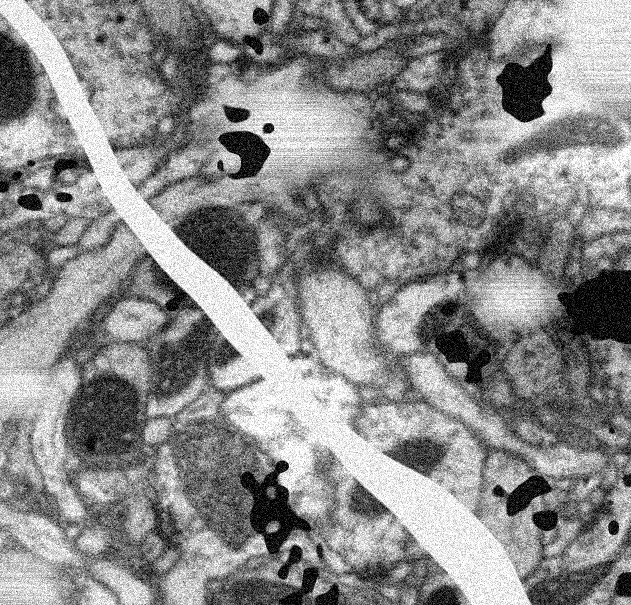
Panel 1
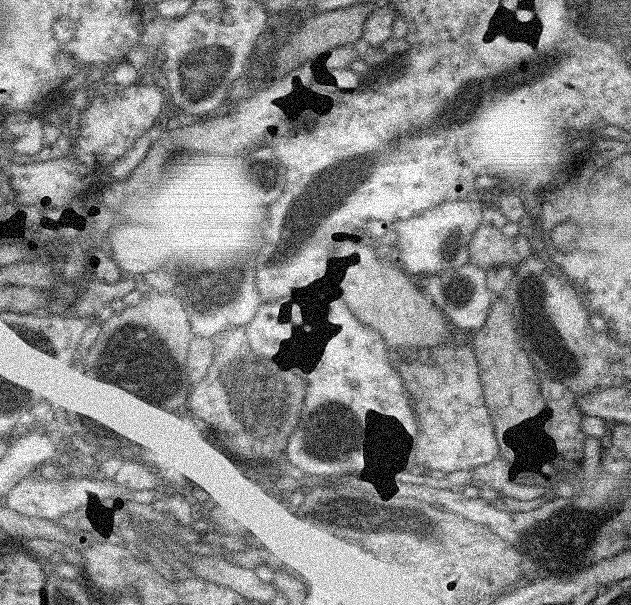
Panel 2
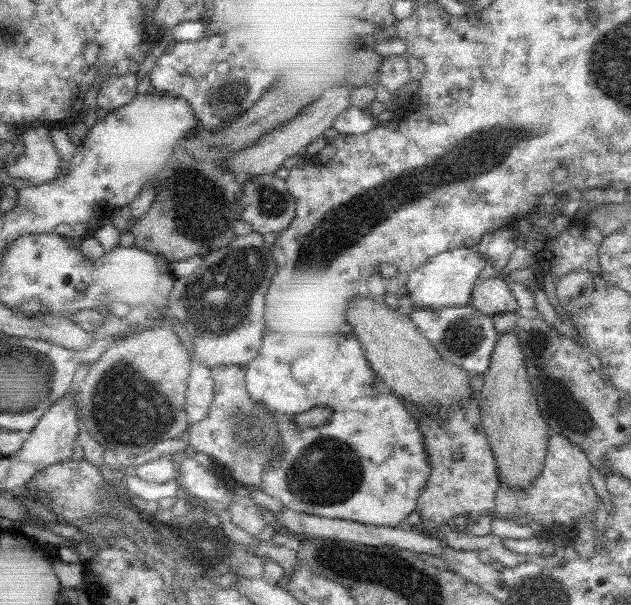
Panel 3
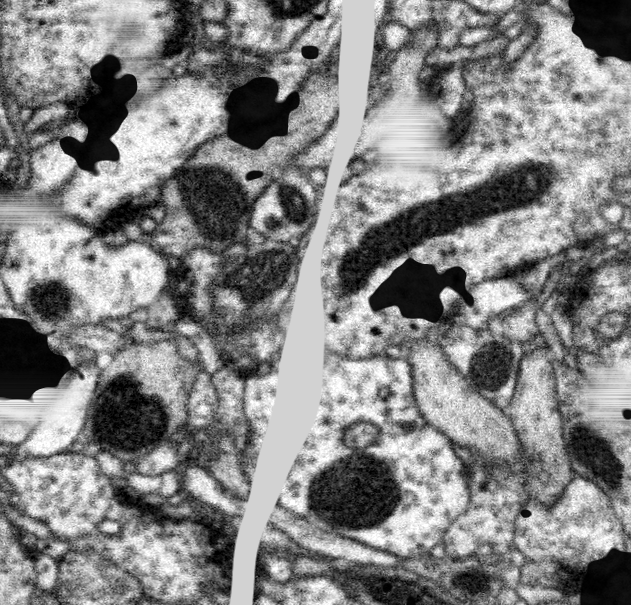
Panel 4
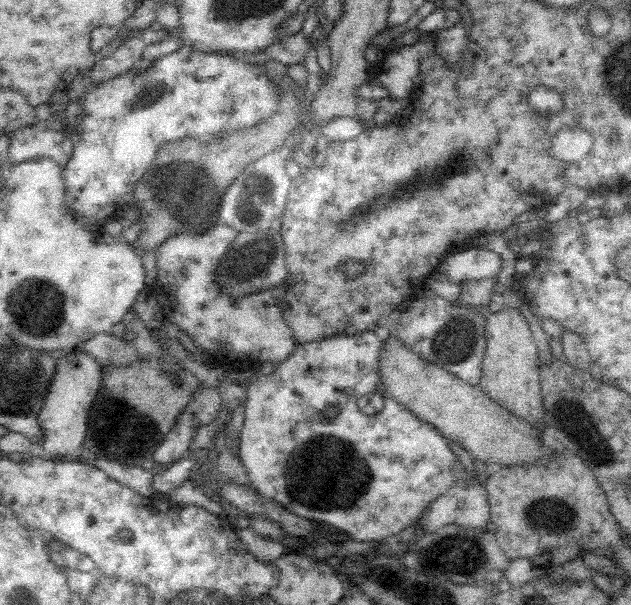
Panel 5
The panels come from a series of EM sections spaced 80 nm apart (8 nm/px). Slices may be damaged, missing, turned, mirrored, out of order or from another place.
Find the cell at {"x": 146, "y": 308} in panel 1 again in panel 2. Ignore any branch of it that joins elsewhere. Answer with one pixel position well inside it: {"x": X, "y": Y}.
{"x": 137, "y": 249}

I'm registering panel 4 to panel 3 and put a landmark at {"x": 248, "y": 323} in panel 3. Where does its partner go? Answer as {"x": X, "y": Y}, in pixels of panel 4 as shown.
{"x": 255, "y": 330}

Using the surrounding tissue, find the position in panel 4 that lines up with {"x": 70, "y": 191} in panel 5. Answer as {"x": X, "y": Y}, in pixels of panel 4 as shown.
{"x": 87, "y": 185}

